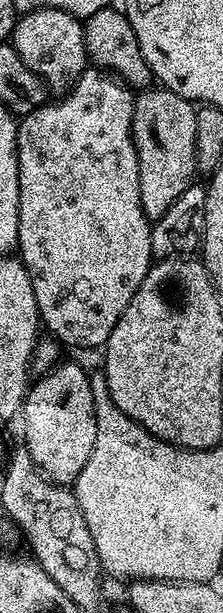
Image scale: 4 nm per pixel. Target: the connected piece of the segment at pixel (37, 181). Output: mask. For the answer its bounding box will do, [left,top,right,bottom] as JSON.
[16,66,207,348]

